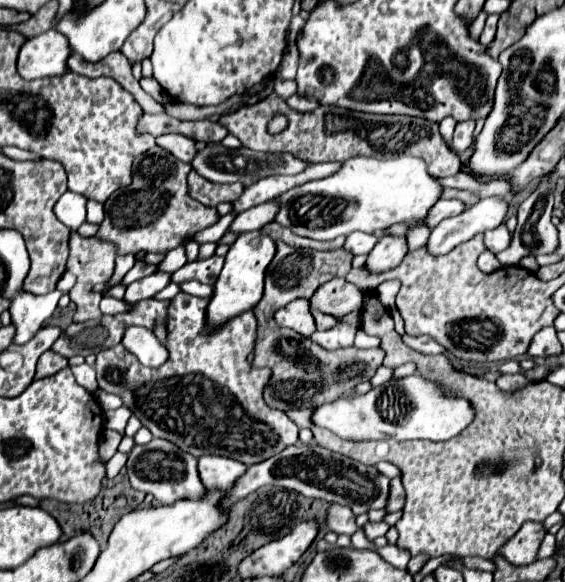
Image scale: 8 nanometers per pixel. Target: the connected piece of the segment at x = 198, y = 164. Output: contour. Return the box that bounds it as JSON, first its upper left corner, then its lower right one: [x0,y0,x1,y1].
[191,144,307,186]

